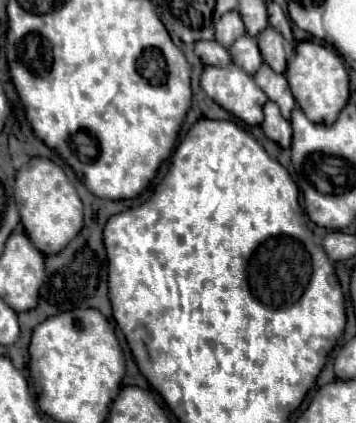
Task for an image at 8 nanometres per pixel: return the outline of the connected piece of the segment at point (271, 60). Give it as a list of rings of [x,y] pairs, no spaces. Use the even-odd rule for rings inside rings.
[[[266,28],[258,34],[258,48],[262,52],[264,62],[274,70],[274,72],[284,72],[286,70],[286,54],[284,54],[284,38],[278,30]]]

